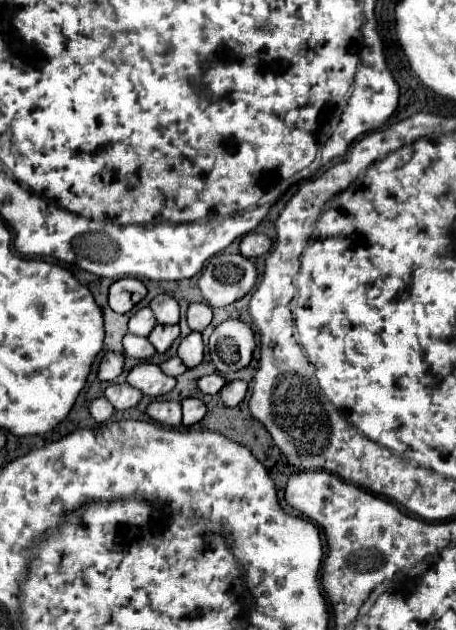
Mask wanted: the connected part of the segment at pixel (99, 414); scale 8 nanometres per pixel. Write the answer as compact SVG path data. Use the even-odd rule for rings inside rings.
M102 396L102 398L96 398L96 400L90 404L90 414L92 414L92 418L94 418L98 424L106 424L106 422L112 418L114 408L112 408L112 404Z

